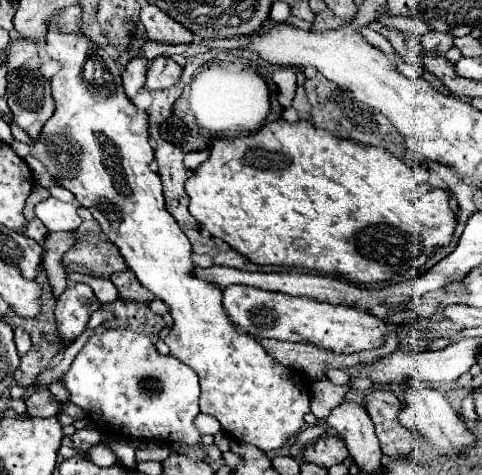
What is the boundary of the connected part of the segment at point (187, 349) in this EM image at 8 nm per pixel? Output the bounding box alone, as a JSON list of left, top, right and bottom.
[34,23,310,453]

